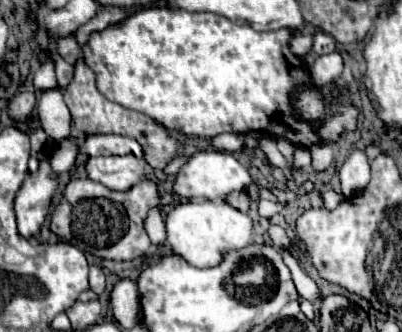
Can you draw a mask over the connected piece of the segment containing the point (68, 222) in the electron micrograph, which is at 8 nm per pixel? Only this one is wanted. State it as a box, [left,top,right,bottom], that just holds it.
[51,178,165,260]

